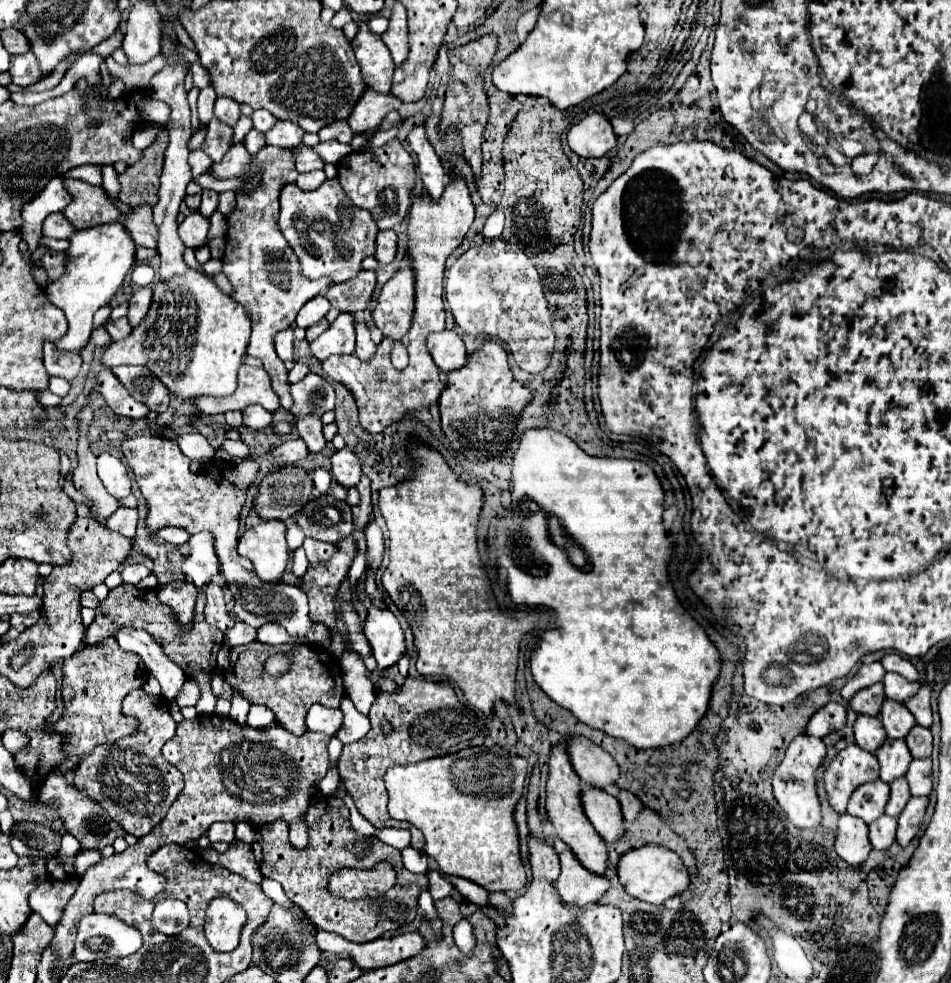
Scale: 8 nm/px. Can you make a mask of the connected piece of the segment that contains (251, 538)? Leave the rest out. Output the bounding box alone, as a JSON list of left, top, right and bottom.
[239,520,291,582]

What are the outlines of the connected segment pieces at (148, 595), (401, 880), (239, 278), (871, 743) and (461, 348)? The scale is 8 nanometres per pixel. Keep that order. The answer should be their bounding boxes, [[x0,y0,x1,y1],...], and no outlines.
[[85,584,221,670],[253,796,427,942],[223,146,329,412],[855,716,887,752],[427,330,467,374]]

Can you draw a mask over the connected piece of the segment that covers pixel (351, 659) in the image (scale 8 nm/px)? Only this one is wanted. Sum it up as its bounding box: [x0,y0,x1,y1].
[339,648,375,714]

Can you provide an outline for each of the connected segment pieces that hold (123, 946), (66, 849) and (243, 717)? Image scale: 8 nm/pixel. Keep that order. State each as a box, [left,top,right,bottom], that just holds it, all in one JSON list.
[[75,914,143,962],[57,833,81,857],[231,692,249,726]]

